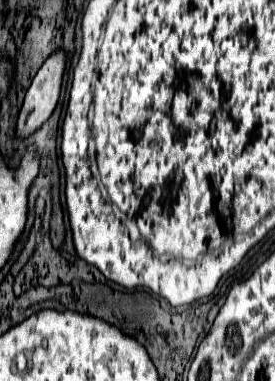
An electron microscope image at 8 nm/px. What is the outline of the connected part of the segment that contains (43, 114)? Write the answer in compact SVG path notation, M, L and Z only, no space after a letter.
M57 49L37 71L31 87L25 93L25 101L17 119L17 137L31 135L51 117L61 95L65 65L67 53L63 49Z

